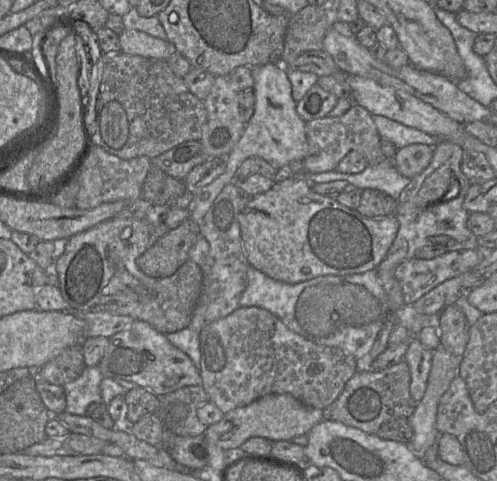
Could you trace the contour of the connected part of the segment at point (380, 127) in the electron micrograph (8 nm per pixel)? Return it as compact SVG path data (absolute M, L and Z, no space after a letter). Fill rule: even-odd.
M371 115L371 119L380 138L392 142L397 149L411 144L425 144L435 147L439 141L444 141L383 116Z

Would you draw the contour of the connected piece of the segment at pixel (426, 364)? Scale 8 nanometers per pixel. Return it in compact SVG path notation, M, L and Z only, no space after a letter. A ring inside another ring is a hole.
M415 337L408 347L404 360L410 368L410 394L417 403L426 392L432 358L433 351L426 349L419 338Z

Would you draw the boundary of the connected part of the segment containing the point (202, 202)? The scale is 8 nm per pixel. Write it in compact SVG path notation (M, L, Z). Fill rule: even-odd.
M281 63L261 65L253 68L253 78L254 113L246 124L240 140L227 156L224 173L195 193L188 205L190 218L198 225L222 189L235 179L238 167L247 158L259 157L280 169L292 161L302 161L308 153L306 122L296 112L297 102L292 98L287 69Z

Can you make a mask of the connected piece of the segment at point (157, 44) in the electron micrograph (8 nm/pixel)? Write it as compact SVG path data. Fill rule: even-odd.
M125 29L119 35L121 52L156 60L167 60L175 51L168 40L162 40L145 32Z

